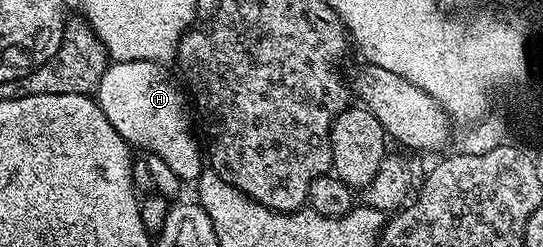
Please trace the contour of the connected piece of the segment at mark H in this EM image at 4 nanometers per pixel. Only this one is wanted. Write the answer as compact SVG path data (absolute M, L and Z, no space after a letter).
M114 61L99 79L95 99L113 128L134 149L157 155L180 181L198 181L205 170L205 138L211 130L190 79L153 61Z

